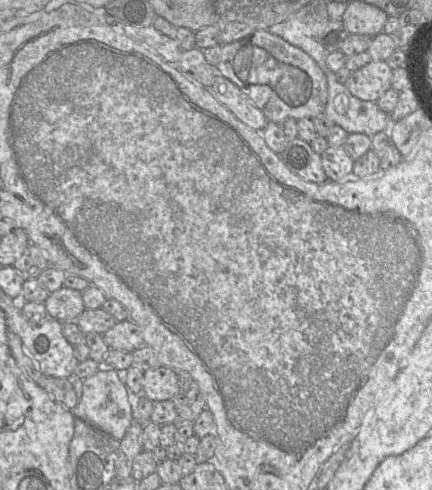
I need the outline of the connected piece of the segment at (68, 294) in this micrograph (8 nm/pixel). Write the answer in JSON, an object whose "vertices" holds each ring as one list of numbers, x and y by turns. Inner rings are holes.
{"vertices":[[65,286,51,292,43,303,47,309,48,318,60,322,76,322,85,310,82,292]]}

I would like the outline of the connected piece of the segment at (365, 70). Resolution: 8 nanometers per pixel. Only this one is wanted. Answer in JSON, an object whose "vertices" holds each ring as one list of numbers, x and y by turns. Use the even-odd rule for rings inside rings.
{"vertices":[[370,61,360,69,351,72,344,85,354,97,377,102,391,88,391,80,392,69,385,61]]}

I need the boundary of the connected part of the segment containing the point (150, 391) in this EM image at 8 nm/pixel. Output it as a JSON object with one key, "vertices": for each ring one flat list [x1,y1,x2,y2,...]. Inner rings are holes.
{"vertices":[[160,366,144,372,142,394,153,402,171,400,179,392,177,372]]}

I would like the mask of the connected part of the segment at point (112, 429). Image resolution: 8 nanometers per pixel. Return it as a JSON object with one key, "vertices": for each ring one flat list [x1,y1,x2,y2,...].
{"vertices":[[99,370,83,380,82,398,72,412,76,418,121,441,133,422,132,395,134,394,130,394,129,397,122,373,116,370]]}

